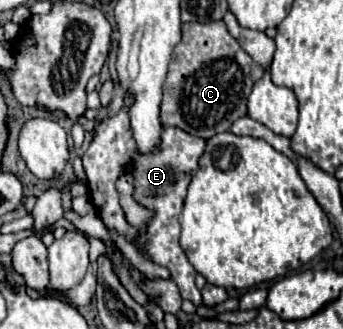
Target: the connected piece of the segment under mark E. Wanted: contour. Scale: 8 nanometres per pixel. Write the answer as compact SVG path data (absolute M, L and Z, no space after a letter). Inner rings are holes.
M126 95L122 109L114 117L106 117L98 123L94 139L84 153L84 171L88 177L88 195L104 221L108 231L116 231L122 235L128 243L138 243L138 239L144 235L144 243L140 247L142 255L150 261L166 267L172 273L174 283L180 289L182 299L190 299L196 307L204 305L202 293L194 285L196 271L190 265L186 253L182 251L178 237L180 237L180 225L178 217L182 213L182 205L186 199L186 189L198 169L198 161L206 149L206 139L190 135L178 127L166 127L160 137L160 145L152 149L150 153L138 153L134 145L134 133L130 129L130 105L134 105L134 99ZM132 171L134 175L134 199L152 211L152 217L146 221L144 229L138 229L126 221L126 213L118 201L118 189L116 181L122 173Z

